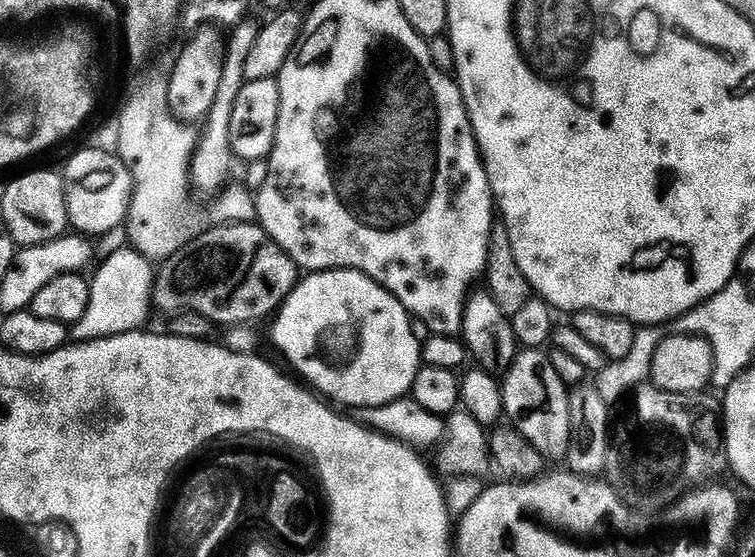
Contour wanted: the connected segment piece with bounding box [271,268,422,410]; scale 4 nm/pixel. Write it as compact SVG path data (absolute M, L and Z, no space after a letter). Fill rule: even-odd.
M349 268L348 280L358 280L358 288L370 288L366 348L300 348L300 292L297 289L284 299L271 321L272 340L277 350L309 380L307 383L321 397L337 400L332 401L337 405L349 404L352 410L381 407L411 393L414 378L422 367L422 344L419 339L416 341L413 317L394 294L366 274Z

